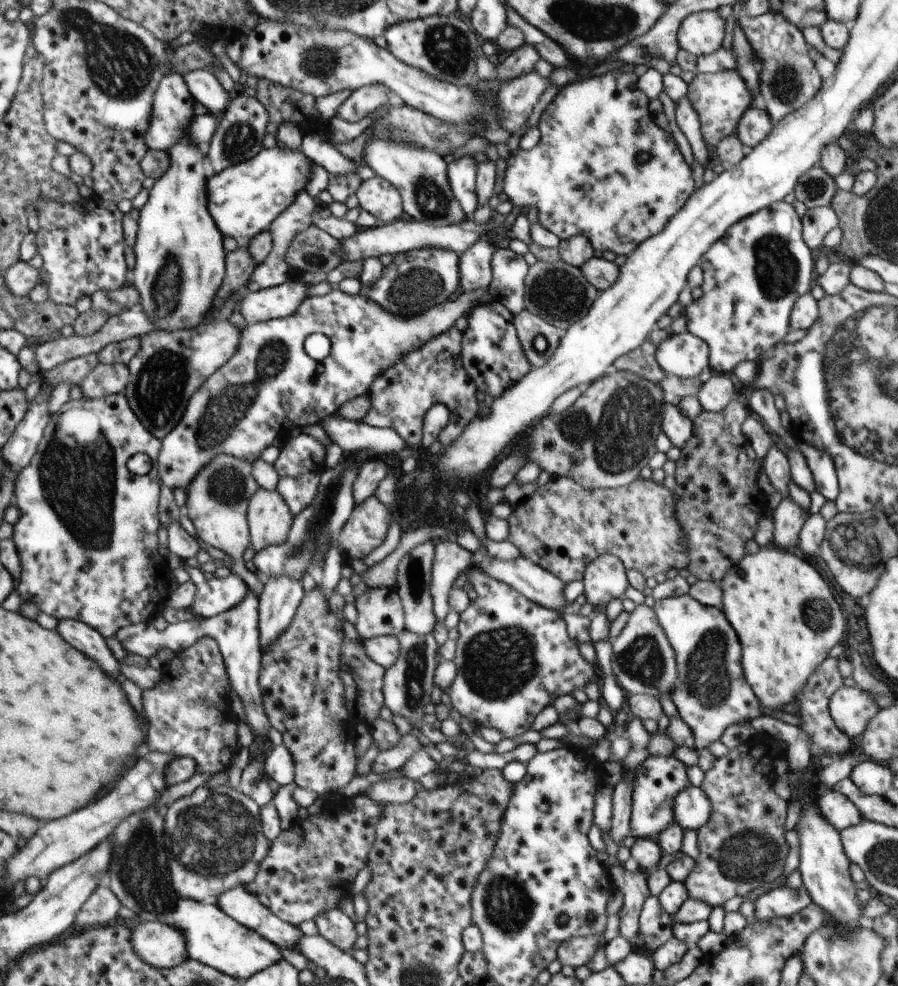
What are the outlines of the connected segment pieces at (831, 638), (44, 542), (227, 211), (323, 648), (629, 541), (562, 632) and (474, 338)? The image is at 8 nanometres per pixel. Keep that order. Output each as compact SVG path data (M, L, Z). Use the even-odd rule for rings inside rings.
M768 546L756 554L745 554L721 578L722 606L728 622L741 644L741 663L745 679L752 687L759 704L771 711L783 711L783 706L796 701L812 672L828 658L830 650L846 639L847 622L830 586L811 561L796 550Z
M124 393L111 394L97 399L70 400L50 417L48 426L44 428L40 444L37 446L37 451L31 458L30 464L19 472L19 480L16 483L14 503L20 510L20 520L13 524L14 534L12 540L18 554L20 554L22 574L18 581L18 593L23 602L34 602L38 606L38 610L54 616L59 621L68 618L84 621L87 625L97 629L105 638L114 637L120 630L131 624L146 624L152 614L162 610L158 604L166 598L166 594L170 590L170 582L173 582L174 578L170 578L170 568L164 566L164 558L158 552L158 536L156 536L158 528L160 528L160 522L158 522L158 496L162 496L162 481L158 476L159 468L156 468L158 452L160 452L160 440L152 436L140 420L136 418ZM137 452L144 452L151 458L151 470L145 475L134 474L126 467L128 458L134 456Z
M265 147L246 162L228 167L208 178L208 208L220 232L246 247L262 231L268 231L275 218L294 202L298 192L305 189L312 172L312 160L301 150Z
M320 588L305 592L294 620L284 634L262 653L259 684L262 690L264 712L272 727L282 733L283 745L292 755L295 764L295 783L300 788L313 790L315 796L340 790L354 778L357 756L355 743L346 731L345 688L340 678L340 657L345 632L338 616L330 610Z
M552 477L534 494L513 507L507 521L509 534L506 540L520 550L520 557L526 557L551 572L565 585L573 580L583 580L585 568L603 554L617 556L627 569L638 570L645 579L669 576L673 570L678 572L690 562L686 552L686 534L676 518L674 494L652 479L638 477L628 487L589 491L571 478Z
M472 565L466 572L468 581L472 584L478 597L472 600L470 604L460 613L459 623L457 625L459 637L456 641L456 652L454 657L454 664L456 664L457 675L452 682L452 688L449 695L452 705L461 716L464 716L475 726L484 726L484 728L494 728L502 733L503 738L513 739L518 735L527 732L532 729L534 724L534 718L546 708L546 706L552 706L556 698L564 695L572 695L572 692L576 689L583 690L589 682L595 682L599 675L598 666L588 662L580 652L578 652L579 643L568 636L566 628L566 622L562 619L562 615L554 610L548 610L548 608L542 608L540 604L528 600L526 596L522 596L515 588L508 586L500 580L496 580L491 576L488 576L478 568L478 565Z
M500 301L476 303L465 316L468 325L462 332L460 342L462 364L475 382L477 390L487 394L489 399L500 396L531 370L515 329L513 316Z

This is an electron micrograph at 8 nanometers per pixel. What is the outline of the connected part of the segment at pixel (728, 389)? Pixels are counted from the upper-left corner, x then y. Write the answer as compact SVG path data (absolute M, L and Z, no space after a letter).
M714 373L707 382L702 383L697 397L704 411L717 413L722 412L732 399L737 397L737 394L738 391L730 376Z

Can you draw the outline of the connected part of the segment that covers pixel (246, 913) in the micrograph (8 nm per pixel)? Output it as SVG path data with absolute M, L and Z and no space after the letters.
M236 886L224 892L219 896L217 904L228 916L249 929L254 929L278 947L296 951L298 940L304 936L300 928L272 914L272 911L256 898L256 894L248 892L245 886Z

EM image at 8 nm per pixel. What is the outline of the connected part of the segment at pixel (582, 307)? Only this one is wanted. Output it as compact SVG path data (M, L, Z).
M561 258L552 263L536 261L530 265L528 274L524 278L524 284L525 309L530 314L549 322L561 333L588 314L600 293L586 280L578 267L565 263Z

